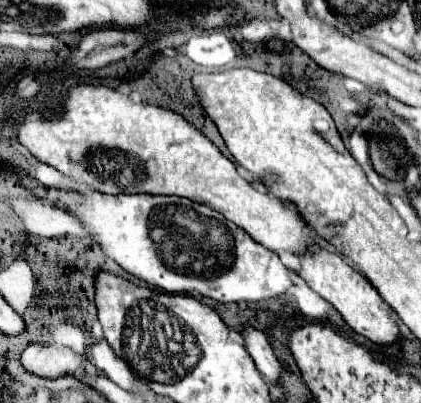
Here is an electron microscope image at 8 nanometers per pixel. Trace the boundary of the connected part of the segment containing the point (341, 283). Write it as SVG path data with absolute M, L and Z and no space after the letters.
M312 249L306 255L300 255L300 263L302 263L302 271L300 277L320 295L324 297L328 303L334 305L334 309L344 317L344 321L360 335L364 335L366 339L370 339L372 343L378 345L394 345L402 341L402 333L400 333L400 325L398 321L390 315L388 309L382 307L382 297L380 293L372 287L372 283L368 283L368 279L364 275L360 275L358 271L354 271L350 265L346 265L338 253L326 251L326 249Z

